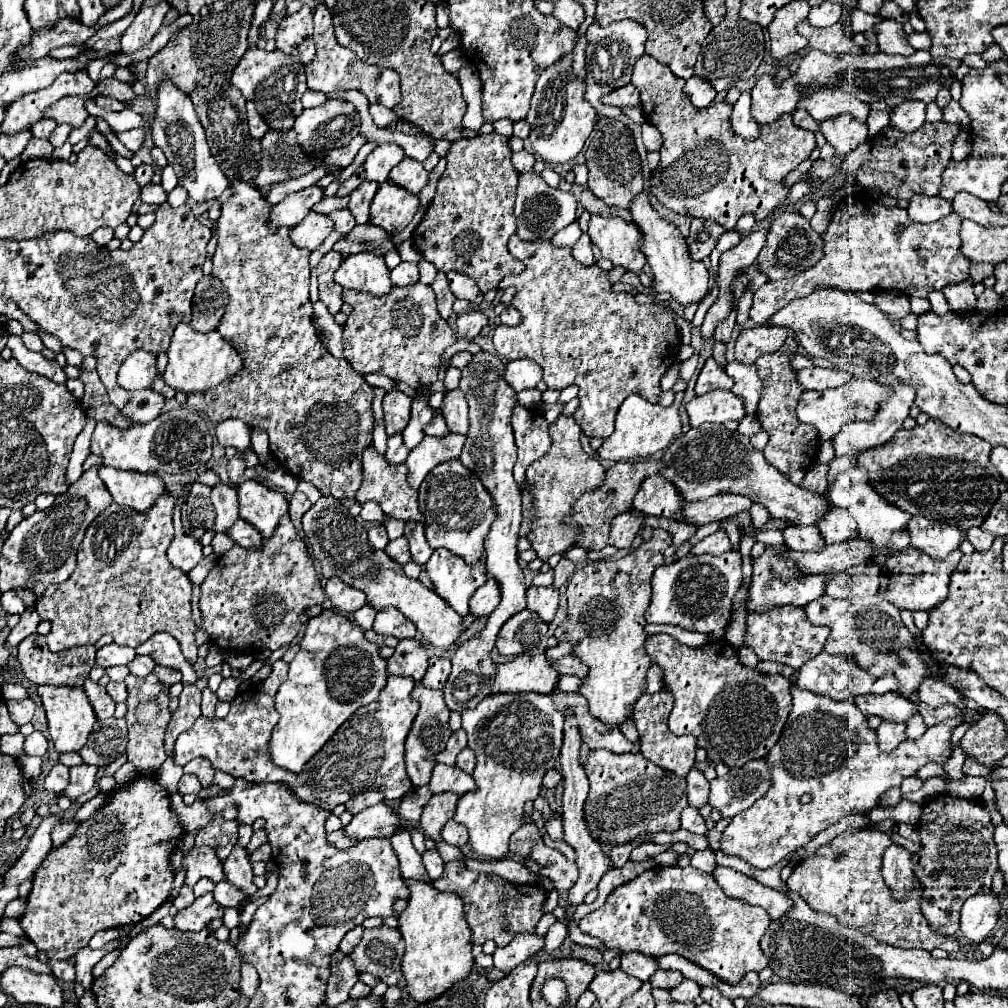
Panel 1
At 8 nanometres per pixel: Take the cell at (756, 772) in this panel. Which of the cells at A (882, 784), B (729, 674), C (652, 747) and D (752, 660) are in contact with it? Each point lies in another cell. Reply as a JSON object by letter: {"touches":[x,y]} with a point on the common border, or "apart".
{"A":{"touches":[765,794]},"B":{"touches":[748,761]},"C":"apart","D":"apart"}

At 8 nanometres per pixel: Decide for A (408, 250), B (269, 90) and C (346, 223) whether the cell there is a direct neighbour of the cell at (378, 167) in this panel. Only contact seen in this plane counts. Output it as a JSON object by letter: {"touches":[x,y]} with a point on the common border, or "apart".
{"A":"apart","B":"apart","C":"apart"}

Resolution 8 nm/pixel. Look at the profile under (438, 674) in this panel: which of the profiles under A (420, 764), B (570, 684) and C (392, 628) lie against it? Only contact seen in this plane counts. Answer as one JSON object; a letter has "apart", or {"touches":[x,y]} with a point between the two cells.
{"A":{"touches":[430,687]},"B":"apart","C":"apart"}

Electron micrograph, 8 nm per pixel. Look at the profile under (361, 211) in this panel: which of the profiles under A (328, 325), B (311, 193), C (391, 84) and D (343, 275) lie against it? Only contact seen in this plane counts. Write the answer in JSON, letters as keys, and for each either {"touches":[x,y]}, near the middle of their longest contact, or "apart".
{"A":"apart","B":"apart","C":"apart","D":"apart"}

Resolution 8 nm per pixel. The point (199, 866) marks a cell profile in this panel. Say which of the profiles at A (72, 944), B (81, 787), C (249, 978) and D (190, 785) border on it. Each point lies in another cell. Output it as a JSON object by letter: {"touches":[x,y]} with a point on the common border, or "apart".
{"A":{"touches":[180,841]},"B":"apart","C":"apart","D":"apart"}

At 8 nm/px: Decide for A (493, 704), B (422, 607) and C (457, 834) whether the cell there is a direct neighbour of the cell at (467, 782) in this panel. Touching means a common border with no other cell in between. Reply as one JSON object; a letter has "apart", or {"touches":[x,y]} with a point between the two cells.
{"A":{"touches":[472,789]},"B":"apart","C":"apart"}

